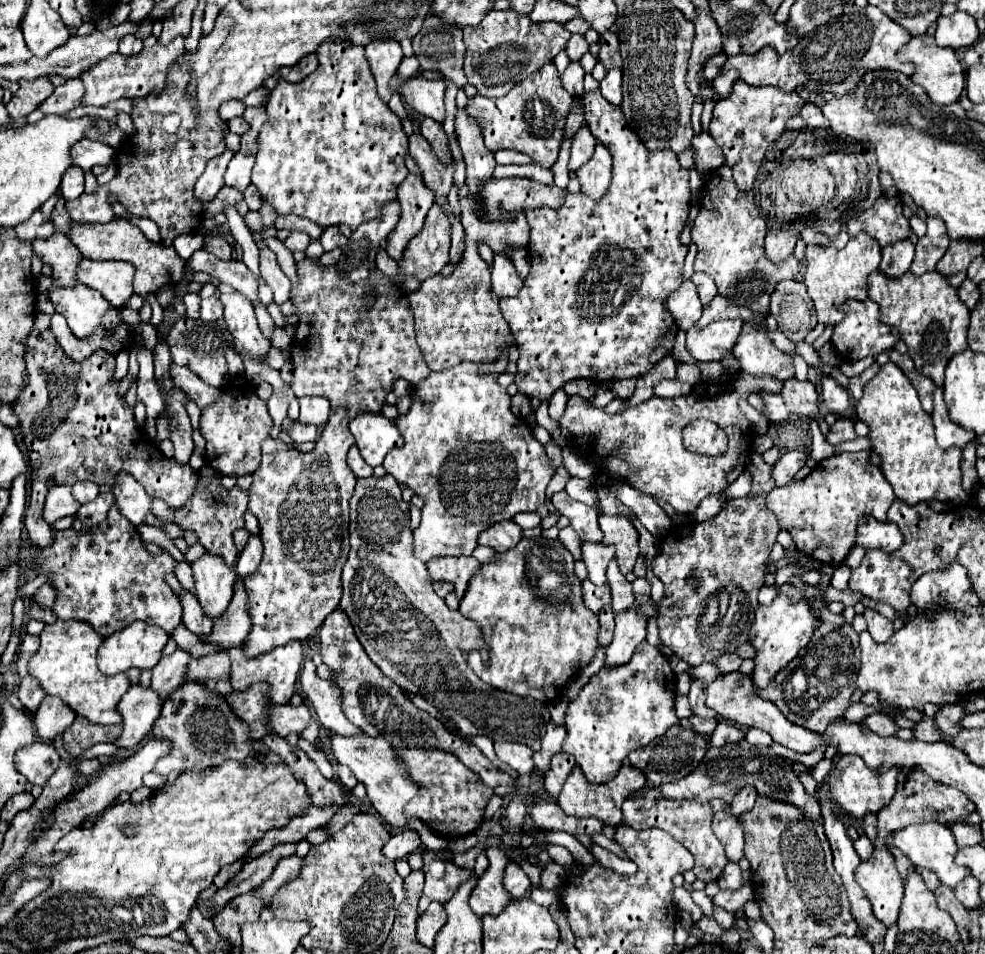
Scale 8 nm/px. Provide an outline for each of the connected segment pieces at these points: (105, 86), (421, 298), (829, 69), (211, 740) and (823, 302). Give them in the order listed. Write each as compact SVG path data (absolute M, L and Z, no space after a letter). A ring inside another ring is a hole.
M176 37L170 43L156 43L150 49L142 49L138 55L130 55L124 57L120 53L108 55L106 59L98 61L94 67L90 67L88 71L84 71L80 75L82 83L84 83L84 97L80 101L80 105L96 105L96 107L104 107L110 101L116 101L120 97L130 97L130 99L144 99L152 93L160 95L166 87L166 77L168 77L168 69L170 65L174 65L178 61L178 57L184 55L184 37Z
M460 197L462 207L462 225L466 233L466 249L464 249L464 261L458 265L456 273L450 277L434 275L422 281L418 291L408 293L410 309L416 313L416 341L418 347L432 371L444 371L448 367L458 365L460 361L486 361L486 359L498 359L502 351L506 351L508 343L514 341L508 323L504 321L498 297L492 291L490 285L490 271L488 265L478 255L478 243L490 239L492 249L506 251L508 247L526 247L530 239L530 229L526 223L524 213L508 215L506 221L482 221L476 215L468 213L468 199Z
M844 5L840 17L814 29L808 37L804 37L794 49L788 49L784 55L778 55L774 49L762 49L756 55L734 55L726 59L726 63L720 67L720 73L734 69L738 71L740 79L754 87L772 85L782 91L794 91L796 87L804 87L816 93L844 95L854 89L854 69L892 69L902 71L904 75L912 75L914 65L902 63L898 59L898 49L910 39L912 35L902 25L886 17L878 7Z
M184 681L174 689L174 693L164 701L162 715L154 723L150 737L172 743L170 753L158 759L154 765L154 773L158 775L168 775L170 771L202 773L204 769L220 765L228 759L244 761L250 755L254 743L250 737L250 725L232 713L228 701L222 695L206 693L204 683L198 681Z
M858 233L848 241L844 249L808 245L806 259L808 259L808 267L804 273L804 285L808 287L808 295L814 301L818 321L824 325L836 325L838 321L844 319L844 311L840 309L844 301L868 299L866 279L868 279L868 273L872 273L872 269L878 269L880 265L880 245L876 245L876 241L870 235Z

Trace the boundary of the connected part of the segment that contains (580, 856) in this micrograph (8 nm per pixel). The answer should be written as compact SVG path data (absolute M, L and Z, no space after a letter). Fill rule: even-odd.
M540 830L546 834L550 843L556 843L556 845L566 847L566 849L574 855L574 859L576 859L578 863L582 863L582 865L586 865L586 867L598 863L598 861L594 859L594 855L592 855L576 837L572 837L572 835L568 835L568 833L558 833L558 831Z

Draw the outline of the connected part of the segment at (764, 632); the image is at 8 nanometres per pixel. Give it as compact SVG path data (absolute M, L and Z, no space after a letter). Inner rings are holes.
M776 595L770 605L760 605L756 609L756 621L752 627L752 641L750 641L756 647L756 659L754 659L756 667L752 673L754 687L766 687L770 683L770 679L784 665L788 665L802 647L808 645L808 641L814 633L816 621L818 619L814 617L814 611L806 599L792 603L786 595Z

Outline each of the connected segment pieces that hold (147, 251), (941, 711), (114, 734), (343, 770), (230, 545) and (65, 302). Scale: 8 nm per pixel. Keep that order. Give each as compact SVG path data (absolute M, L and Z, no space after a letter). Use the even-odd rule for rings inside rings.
M112 219L110 223L70 223L70 231L66 233L72 243L80 249L80 253L88 259L120 259L128 261L136 267L136 289L134 293L146 295L156 293L162 285L176 285L184 281L184 265L186 261L178 257L174 247L166 247L162 243L152 243L144 237L144 233L130 223L128 219Z
M960 701L956 703L944 703L938 707L936 715L934 715L934 723L940 729L944 741L952 741L964 727L960 725L960 721L964 719L966 709Z
M76 717L72 727L64 731L64 749L76 757L76 753L82 753L90 745L96 745L100 741L116 741L122 735L122 723L120 725L96 725L90 723L86 717Z
M336 765L336 775L338 775L338 781L344 785L344 787L348 787L348 789L352 789L358 781L356 781L356 777L352 777L352 771L346 767L346 765Z
M218 477L212 481L210 487L206 489L196 489L196 493L192 495L192 501L188 501L188 505L180 507L180 509L174 509L176 513L176 521L182 529L190 529L190 531L196 531L198 535L198 541L206 547L208 553L212 555L218 555L224 559L224 563L234 569L236 561L238 561L238 549L232 541L232 533L240 527L244 527L244 511L246 511L246 503L248 503L248 491L242 491L238 487L234 489L224 489L220 483L218 483Z
M82 283L76 285L76 289L54 289L50 293L50 299L56 305L56 313L62 313L66 317L70 331L78 339L86 339L96 329L104 327L102 319L112 307L100 293L88 289Z

